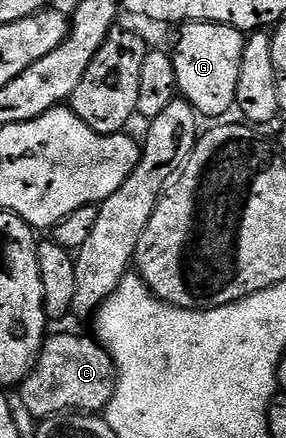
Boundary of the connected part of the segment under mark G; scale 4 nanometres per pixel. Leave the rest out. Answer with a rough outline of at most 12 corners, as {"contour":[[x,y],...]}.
{"contour":[[193,21],[171,50],[201,118],[233,112],[245,34]]}

